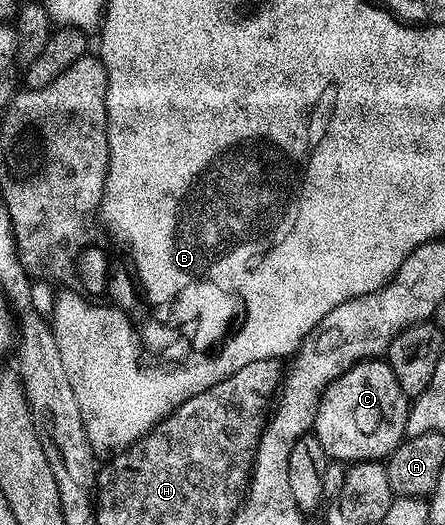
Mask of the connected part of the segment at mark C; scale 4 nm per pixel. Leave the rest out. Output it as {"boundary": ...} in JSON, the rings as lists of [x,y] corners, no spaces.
{"boundary":[[[388,360],[360,361],[323,391],[312,432],[319,439],[326,458],[342,463],[384,462],[407,436],[405,424],[410,404]]]}

